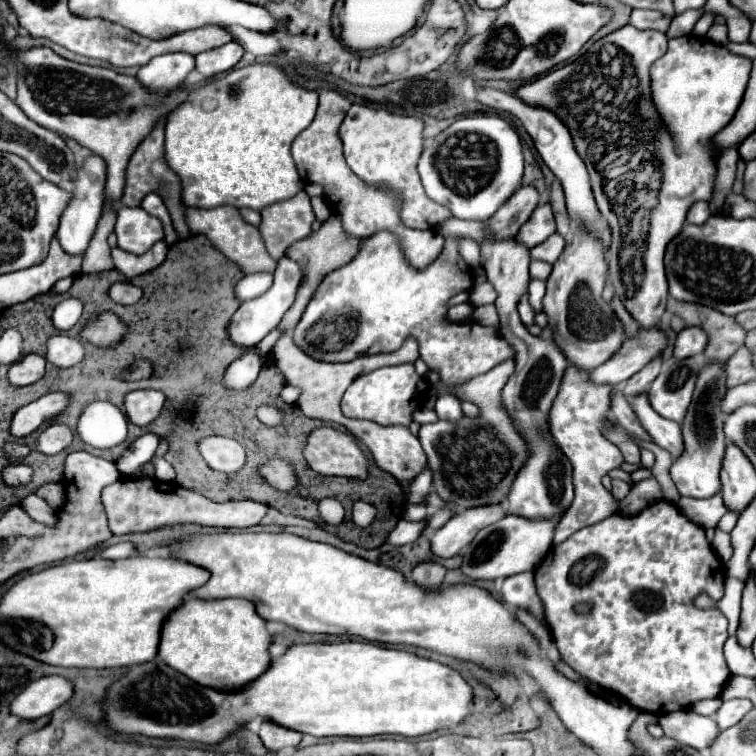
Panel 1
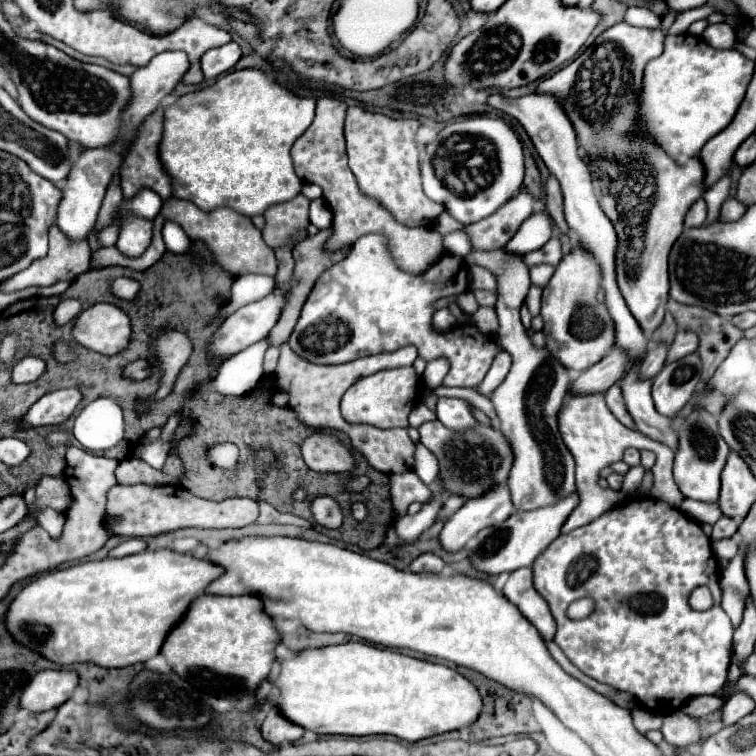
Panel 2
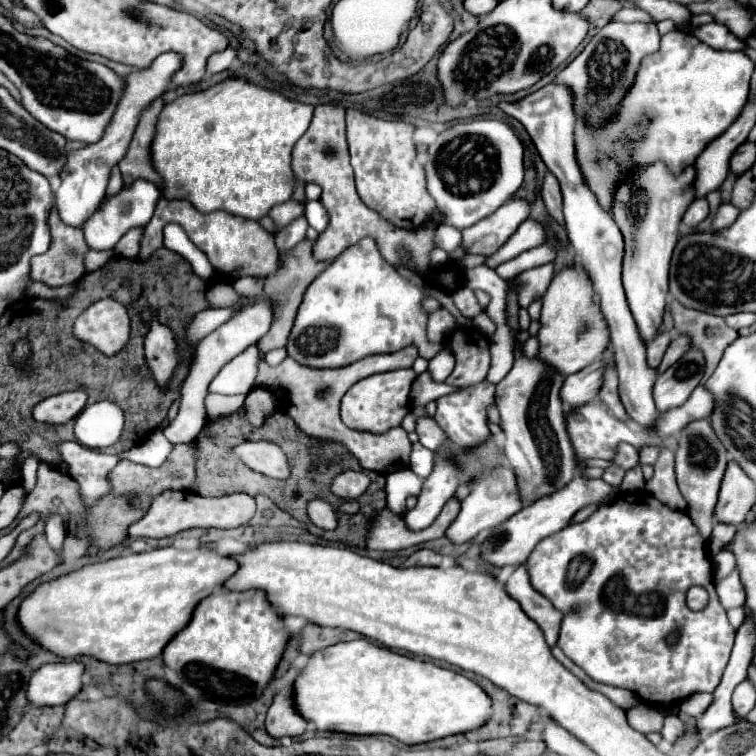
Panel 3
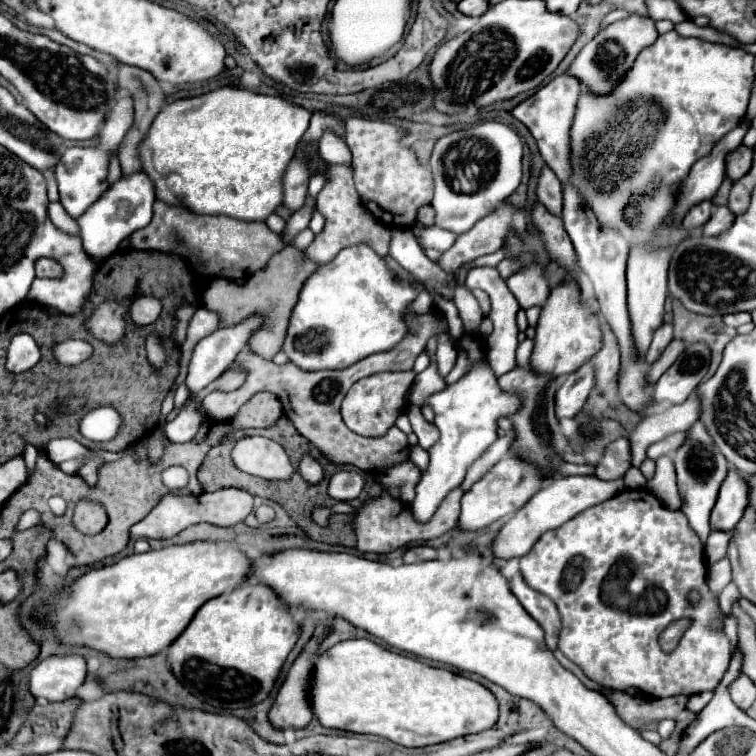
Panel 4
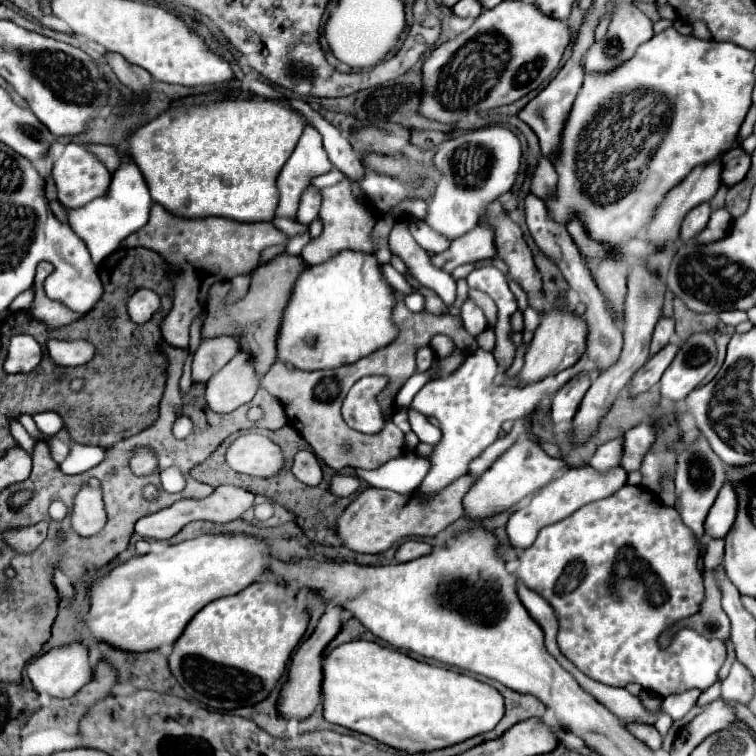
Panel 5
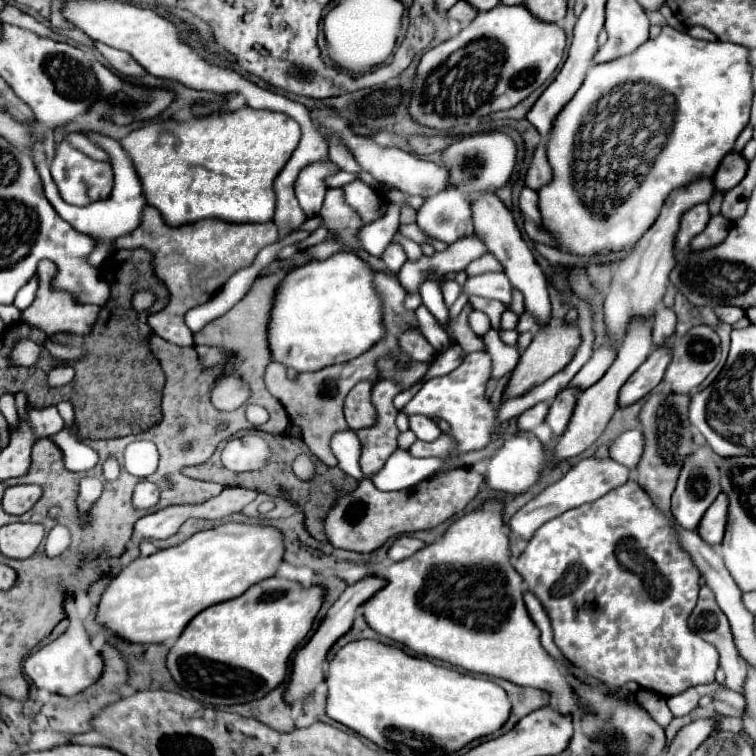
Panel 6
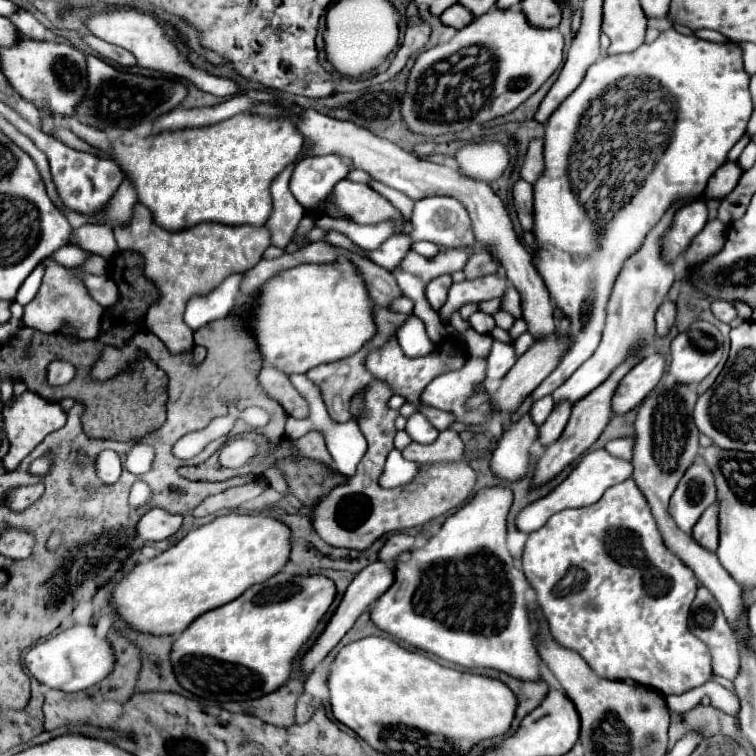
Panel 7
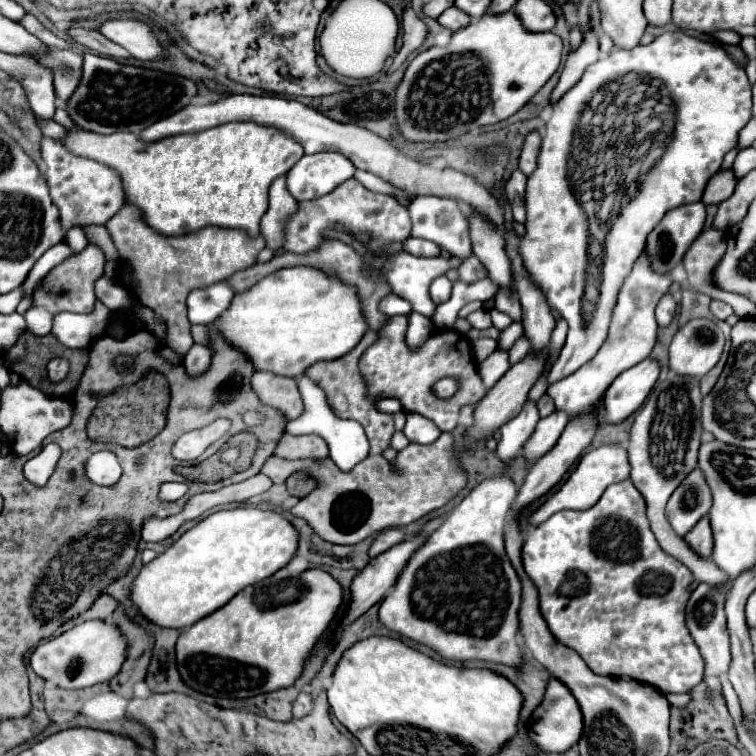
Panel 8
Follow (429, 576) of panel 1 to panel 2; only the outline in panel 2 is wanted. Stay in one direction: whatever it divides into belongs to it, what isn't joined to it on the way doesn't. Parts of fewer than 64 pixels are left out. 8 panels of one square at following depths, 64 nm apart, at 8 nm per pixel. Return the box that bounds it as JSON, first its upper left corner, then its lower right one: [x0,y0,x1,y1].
[410,554,446,574]

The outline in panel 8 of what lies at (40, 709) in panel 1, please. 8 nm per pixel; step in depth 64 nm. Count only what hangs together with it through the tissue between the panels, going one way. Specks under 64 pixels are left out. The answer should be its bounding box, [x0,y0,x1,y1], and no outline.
[30,620,126,690]

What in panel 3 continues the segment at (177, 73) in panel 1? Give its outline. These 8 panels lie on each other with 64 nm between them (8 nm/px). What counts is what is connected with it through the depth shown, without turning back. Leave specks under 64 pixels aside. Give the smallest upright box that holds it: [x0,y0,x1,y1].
[56,52,182,228]

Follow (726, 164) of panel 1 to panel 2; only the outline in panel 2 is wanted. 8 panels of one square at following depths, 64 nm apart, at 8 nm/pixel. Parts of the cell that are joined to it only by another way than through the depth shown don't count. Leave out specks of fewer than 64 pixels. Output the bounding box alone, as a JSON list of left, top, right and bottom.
[704,170,730,224]

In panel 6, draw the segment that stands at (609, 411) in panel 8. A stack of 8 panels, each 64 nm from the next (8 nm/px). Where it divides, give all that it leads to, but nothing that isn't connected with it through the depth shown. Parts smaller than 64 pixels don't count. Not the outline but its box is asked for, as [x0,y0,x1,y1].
[620,348,672,406]

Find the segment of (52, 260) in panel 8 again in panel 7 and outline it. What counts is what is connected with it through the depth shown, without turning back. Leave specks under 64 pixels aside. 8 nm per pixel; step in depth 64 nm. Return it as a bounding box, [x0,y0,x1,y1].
[16,246,88,306]

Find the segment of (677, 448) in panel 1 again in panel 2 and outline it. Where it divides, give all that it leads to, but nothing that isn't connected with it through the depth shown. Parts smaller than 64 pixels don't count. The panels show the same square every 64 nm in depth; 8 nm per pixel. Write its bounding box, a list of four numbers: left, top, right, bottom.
[622,364,678,450]

